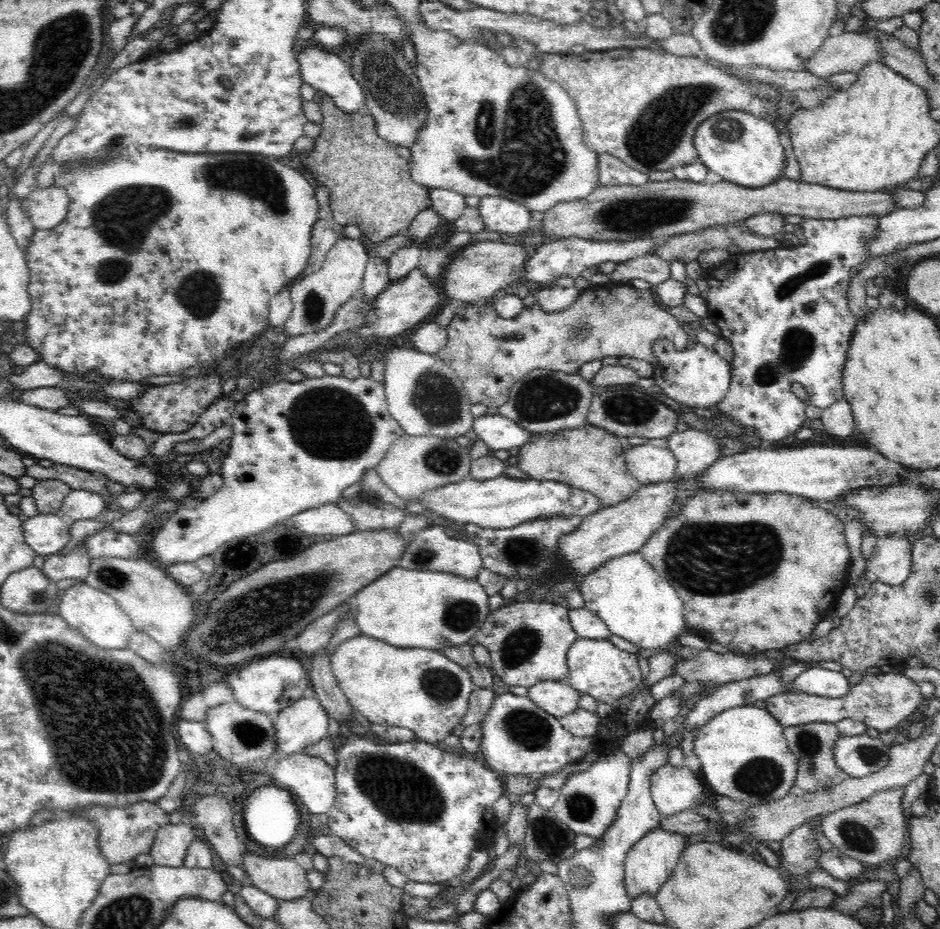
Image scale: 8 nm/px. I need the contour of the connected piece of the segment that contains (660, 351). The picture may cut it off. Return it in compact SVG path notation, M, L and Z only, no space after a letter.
M660 338L654 344L654 356L659 360L654 370L655 389L688 409L716 408L724 400L731 386L731 367L714 347L696 343L692 348L679 351L672 340Z

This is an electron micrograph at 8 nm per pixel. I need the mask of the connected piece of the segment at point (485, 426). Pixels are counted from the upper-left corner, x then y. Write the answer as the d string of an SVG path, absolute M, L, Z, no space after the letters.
M500 414L476 418L473 430L478 439L484 441L484 444L493 451L522 448L536 436L520 426L520 423Z

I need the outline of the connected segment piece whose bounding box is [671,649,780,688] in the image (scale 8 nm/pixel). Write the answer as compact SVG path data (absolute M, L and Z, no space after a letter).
M714 650L700 651L690 659L678 657L672 676L680 676L685 682L707 682L710 686L744 680L761 674L768 674L780 666L774 659L744 657L736 653L718 654Z

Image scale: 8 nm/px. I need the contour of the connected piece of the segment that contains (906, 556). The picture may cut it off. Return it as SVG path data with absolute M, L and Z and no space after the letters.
M864 530L861 549L867 572L884 584L898 586L904 583L911 573L911 544L906 534L878 538Z

